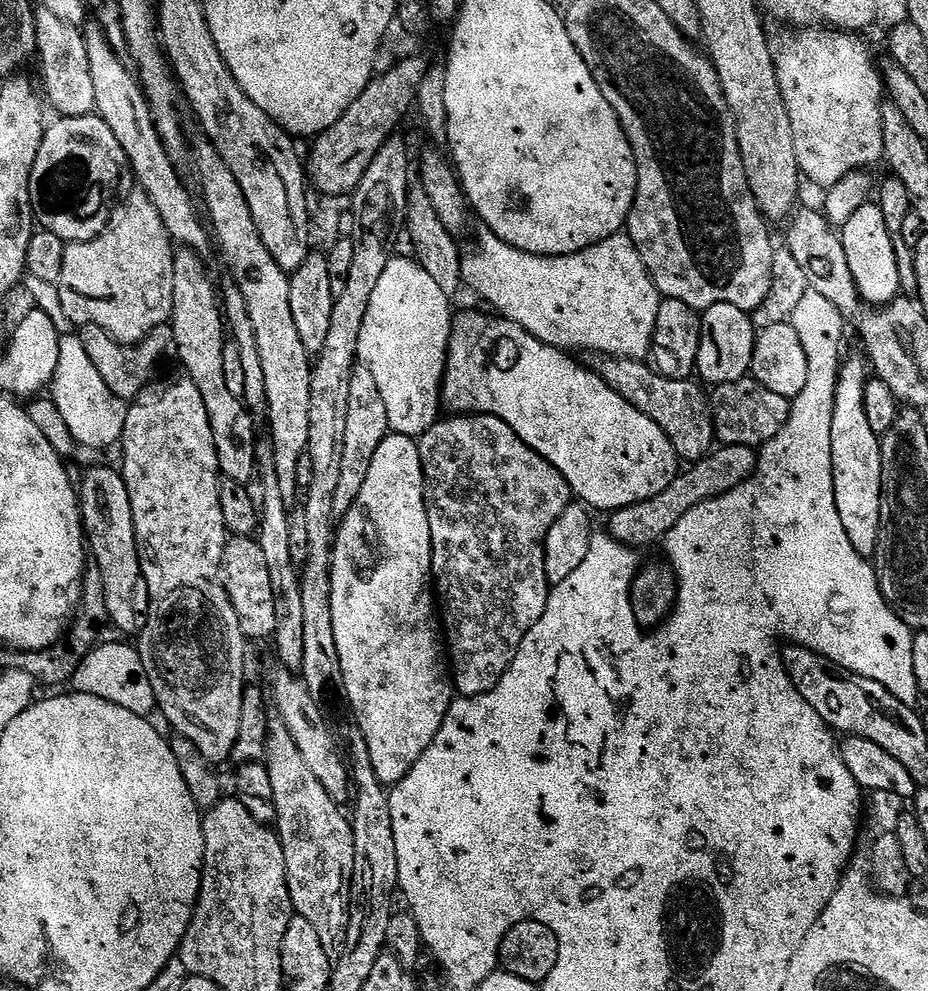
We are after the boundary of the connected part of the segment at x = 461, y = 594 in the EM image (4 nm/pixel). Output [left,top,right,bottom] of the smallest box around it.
[418,414,570,698]

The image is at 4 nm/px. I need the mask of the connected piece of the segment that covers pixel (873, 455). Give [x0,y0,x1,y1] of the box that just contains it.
[830,359,882,554]

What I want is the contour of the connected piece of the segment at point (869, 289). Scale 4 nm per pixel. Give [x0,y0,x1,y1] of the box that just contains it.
[839,202,901,306]

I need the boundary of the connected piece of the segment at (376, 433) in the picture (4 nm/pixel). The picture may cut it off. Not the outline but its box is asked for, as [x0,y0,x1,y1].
[334,370,390,513]

